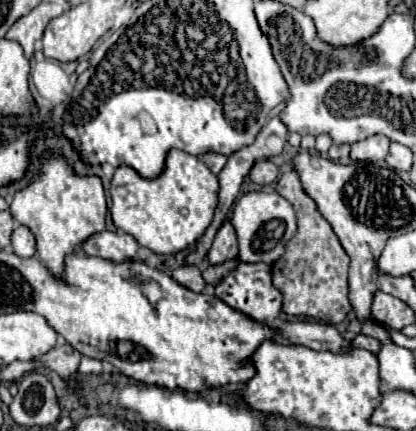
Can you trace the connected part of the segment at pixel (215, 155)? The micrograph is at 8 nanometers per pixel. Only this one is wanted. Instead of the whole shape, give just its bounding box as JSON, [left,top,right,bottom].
[200,150,228,174]

